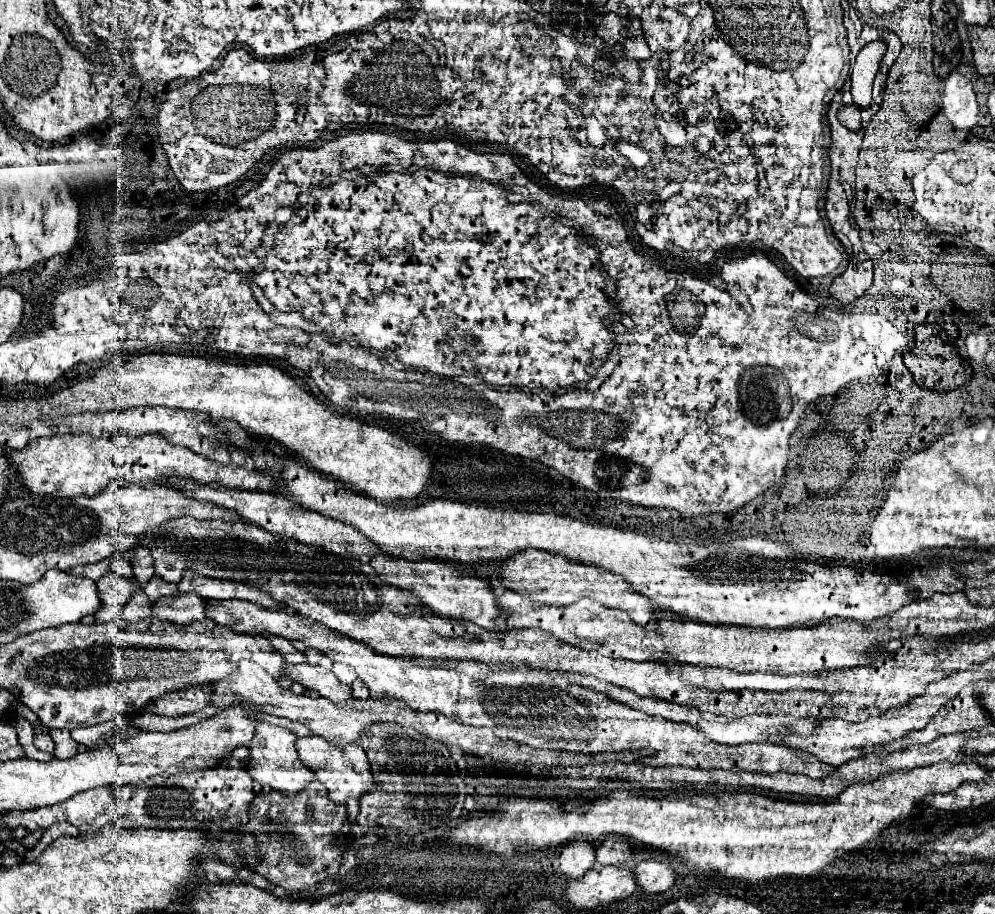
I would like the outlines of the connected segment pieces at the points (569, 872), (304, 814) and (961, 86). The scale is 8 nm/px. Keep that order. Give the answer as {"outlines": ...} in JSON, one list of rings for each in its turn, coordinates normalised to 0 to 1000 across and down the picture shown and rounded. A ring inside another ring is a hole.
{"outlines":[[[[574,920],[570,922],[570,927],[564,933],[564,955],[570,962],[584,962],[584,957],[588,957],[592,951],[596,951],[596,922],[594,920]]],[[[315,854],[298,874],[286,874],[278,865],[260,868],[250,885],[250,898],[236,909],[252,909],[258,914],[258,925],[266,944],[258,949],[264,957],[288,977],[311,977],[327,962],[335,960],[343,949],[343,931],[335,931],[335,914],[353,914],[353,903],[349,898],[347,881],[339,881],[329,872],[329,863]]],[[[958,78],[950,86],[950,119],[958,139],[972,143],[982,137],[984,128],[982,104],[974,86],[962,78]]]]}

